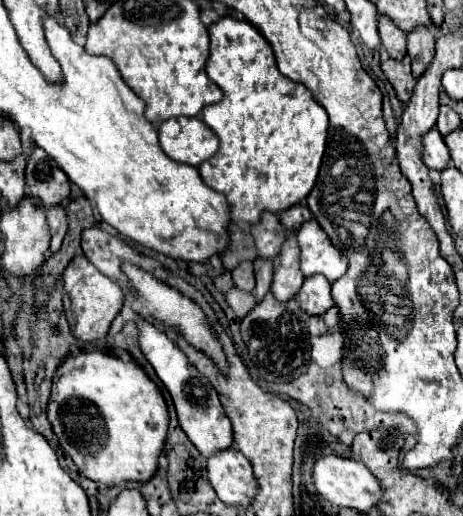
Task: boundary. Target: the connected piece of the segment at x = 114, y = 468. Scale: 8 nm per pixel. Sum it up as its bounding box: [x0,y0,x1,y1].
[48,350,168,486]

